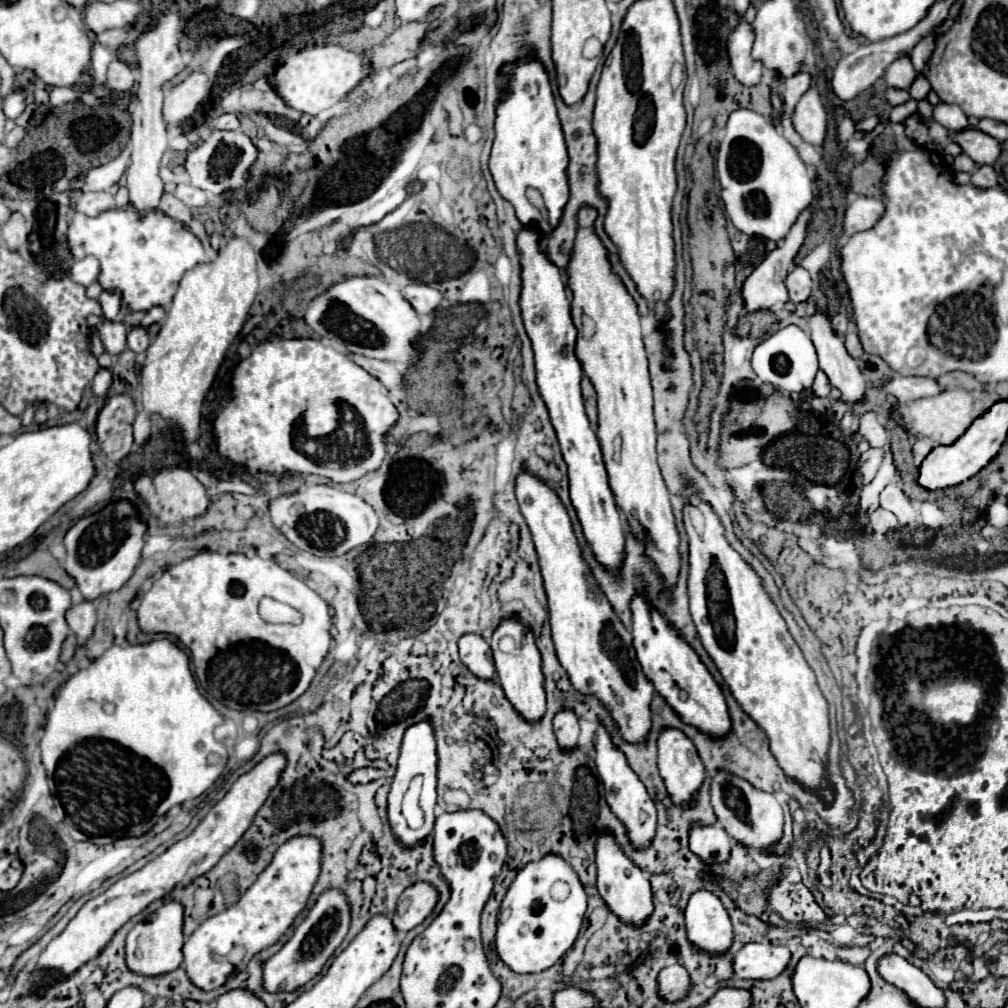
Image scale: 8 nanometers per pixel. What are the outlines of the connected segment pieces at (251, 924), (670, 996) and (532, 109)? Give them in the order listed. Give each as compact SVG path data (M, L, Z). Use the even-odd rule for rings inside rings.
M294 835L292 839L288 839L286 843L282 843L278 847L278 851L274 853L274 859L272 863L258 875L256 883L252 887L248 887L248 891L240 897L238 903L234 903L232 907L228 907L226 911L222 913L216 913L212 917L208 917L204 923L200 923L200 927L186 939L184 943L184 967L188 971L188 977L204 991L210 991L210 989L216 989L220 985L226 983L226 979L238 971L230 961L228 961L228 955L234 947L244 947L246 953L244 953L244 959L242 959L242 967L256 955L260 953L262 949L274 945L284 933L286 929L294 923L296 915L306 907L306 901L318 881L318 875L320 875L320 865L322 865L322 841L316 837L316 835Z
M678 963L664 967L658 975L658 987L660 987L660 997L664 997L666 1001L682 999L690 989L690 979L686 969Z
M518 61L506 65L510 87L496 109L496 139L490 155L490 171L500 195L514 207L522 227L534 225L540 239L546 239L560 223L560 215L568 203L568 149L560 119L556 115L548 73L538 61ZM534 187L544 197L544 209L536 209L526 199L526 189Z

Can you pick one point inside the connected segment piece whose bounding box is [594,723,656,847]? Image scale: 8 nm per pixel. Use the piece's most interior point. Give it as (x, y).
(627, 797)

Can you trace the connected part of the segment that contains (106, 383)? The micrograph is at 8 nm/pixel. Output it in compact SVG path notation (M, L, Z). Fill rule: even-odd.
M100 369L94 377L94 383L92 383L92 395L94 397L106 395L110 385L112 385L112 369Z

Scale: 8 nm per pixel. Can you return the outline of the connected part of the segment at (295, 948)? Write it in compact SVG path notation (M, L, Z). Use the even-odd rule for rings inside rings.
M328 889L324 891L314 907L308 911L306 919L296 925L292 937L286 941L286 945L266 961L264 965L264 987L270 993L276 991L294 991L308 983L312 977L316 977L324 963L332 957L336 947L342 943L350 929L350 917L352 917L352 907L348 903L348 897L340 889Z

